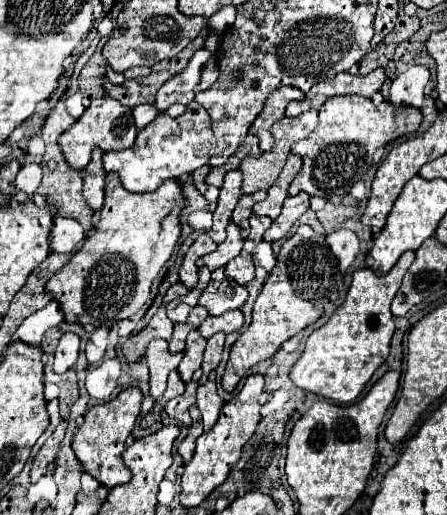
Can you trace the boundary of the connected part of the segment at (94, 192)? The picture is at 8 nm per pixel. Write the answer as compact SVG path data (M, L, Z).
M95 148L89 166L81 170L81 174L83 174L83 198L93 212L101 210L101 206L103 206L105 170L103 170L101 156L103 156L103 152L99 148Z

